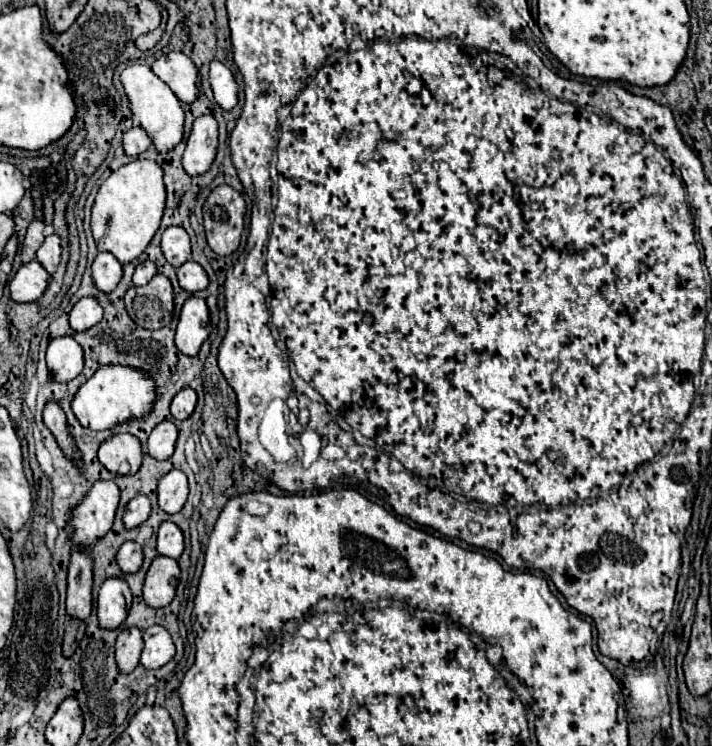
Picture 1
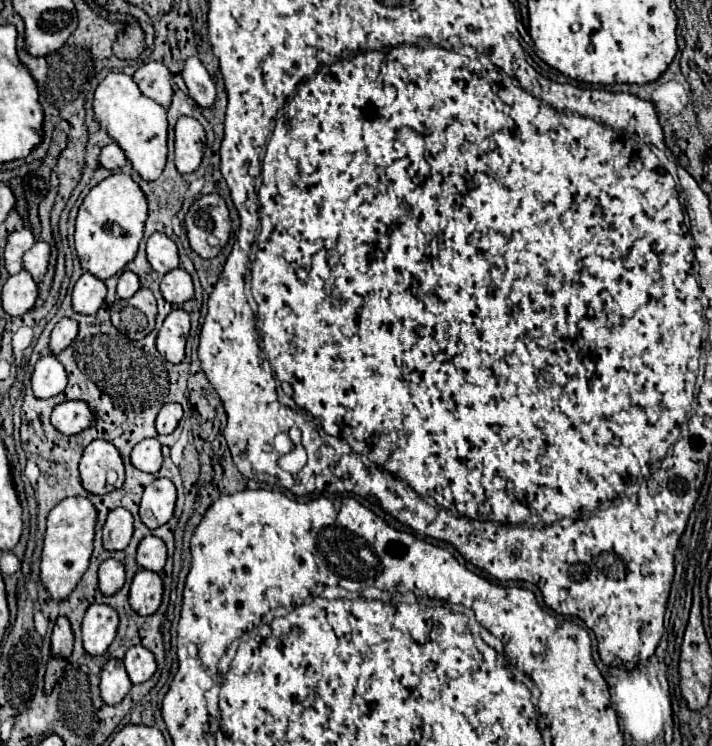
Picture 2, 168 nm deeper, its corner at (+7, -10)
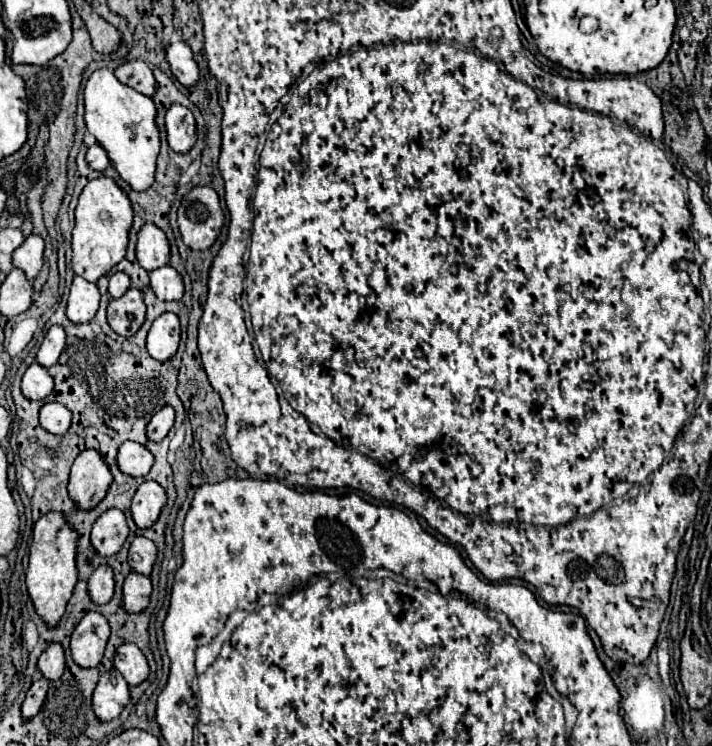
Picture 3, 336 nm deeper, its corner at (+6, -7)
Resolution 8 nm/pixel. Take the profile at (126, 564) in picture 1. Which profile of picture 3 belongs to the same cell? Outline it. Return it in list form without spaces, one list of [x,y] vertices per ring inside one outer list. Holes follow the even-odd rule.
[[[99,565],[91,579],[89,579],[89,595],[97,605],[107,603],[113,597],[113,587],[115,587],[115,579],[113,579],[113,567],[111,565]]]

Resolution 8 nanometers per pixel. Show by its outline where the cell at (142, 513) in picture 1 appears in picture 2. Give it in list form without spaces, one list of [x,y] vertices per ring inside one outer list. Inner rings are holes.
[[[116,508],[108,514],[102,528],[102,546],[110,552],[124,550],[132,538],[132,514],[126,508]]]

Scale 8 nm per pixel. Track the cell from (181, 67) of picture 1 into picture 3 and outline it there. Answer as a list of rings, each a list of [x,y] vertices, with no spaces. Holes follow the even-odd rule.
[[[129,61],[123,63],[121,67],[115,69],[115,75],[119,77],[119,81],[123,81],[125,85],[133,87],[135,91],[153,97],[157,91],[157,81],[153,75],[153,69],[145,63],[145,61]]]

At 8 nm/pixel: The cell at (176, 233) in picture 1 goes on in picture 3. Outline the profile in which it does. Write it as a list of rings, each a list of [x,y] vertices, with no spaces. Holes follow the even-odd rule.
[[[145,223],[137,237],[137,261],[147,271],[165,267],[171,261],[169,239],[167,235],[153,223]]]

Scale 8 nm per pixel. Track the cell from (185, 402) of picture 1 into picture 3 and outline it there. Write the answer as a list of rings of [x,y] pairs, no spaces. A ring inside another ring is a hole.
[[[165,405],[163,409],[159,409],[151,421],[149,421],[149,427],[147,427],[147,437],[151,441],[161,441],[173,427],[173,421],[175,421],[175,409],[171,405]]]

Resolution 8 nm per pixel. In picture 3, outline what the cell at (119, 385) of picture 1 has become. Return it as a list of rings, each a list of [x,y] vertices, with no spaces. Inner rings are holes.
[[[45,403],[39,413],[39,421],[45,431],[55,433],[55,435],[63,435],[71,427],[73,413],[63,403]]]

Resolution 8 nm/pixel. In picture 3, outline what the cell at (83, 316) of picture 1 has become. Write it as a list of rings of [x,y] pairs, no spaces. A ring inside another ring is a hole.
[[[61,325],[49,327],[49,331],[41,343],[41,349],[37,353],[37,363],[43,367],[53,367],[65,349],[65,343],[67,343],[65,329]]]

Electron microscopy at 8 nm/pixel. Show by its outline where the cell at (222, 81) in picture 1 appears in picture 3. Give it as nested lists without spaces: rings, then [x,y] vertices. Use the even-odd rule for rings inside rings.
[[[175,41],[167,47],[167,61],[171,65],[171,71],[175,75],[175,79],[185,85],[185,87],[195,87],[201,79],[199,75],[199,67],[193,59],[193,51],[187,43],[183,41]]]

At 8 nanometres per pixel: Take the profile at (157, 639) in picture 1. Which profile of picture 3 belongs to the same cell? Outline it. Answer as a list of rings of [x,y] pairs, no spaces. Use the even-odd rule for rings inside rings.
[[[133,643],[121,645],[117,649],[113,665],[125,677],[125,681],[129,685],[139,685],[139,683],[143,683],[149,677],[147,659],[145,659],[143,651],[137,645],[133,645]]]

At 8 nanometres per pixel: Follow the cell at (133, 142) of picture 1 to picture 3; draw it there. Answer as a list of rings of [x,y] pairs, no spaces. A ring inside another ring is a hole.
[[[93,145],[93,147],[87,149],[87,163],[95,171],[103,171],[111,165],[111,161],[107,157],[107,151],[101,145]]]

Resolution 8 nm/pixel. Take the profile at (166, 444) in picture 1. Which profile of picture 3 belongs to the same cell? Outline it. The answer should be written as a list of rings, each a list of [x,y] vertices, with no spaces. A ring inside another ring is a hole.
[[[125,441],[119,447],[117,463],[119,463],[119,469],[123,473],[133,475],[133,477],[143,477],[151,471],[151,467],[155,463],[155,457],[145,445],[135,443],[135,441]]]

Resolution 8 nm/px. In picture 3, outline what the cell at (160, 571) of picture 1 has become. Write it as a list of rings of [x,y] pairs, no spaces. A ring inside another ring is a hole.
[[[129,573],[123,585],[123,605],[129,613],[141,613],[149,607],[151,601],[151,579],[141,573]]]

